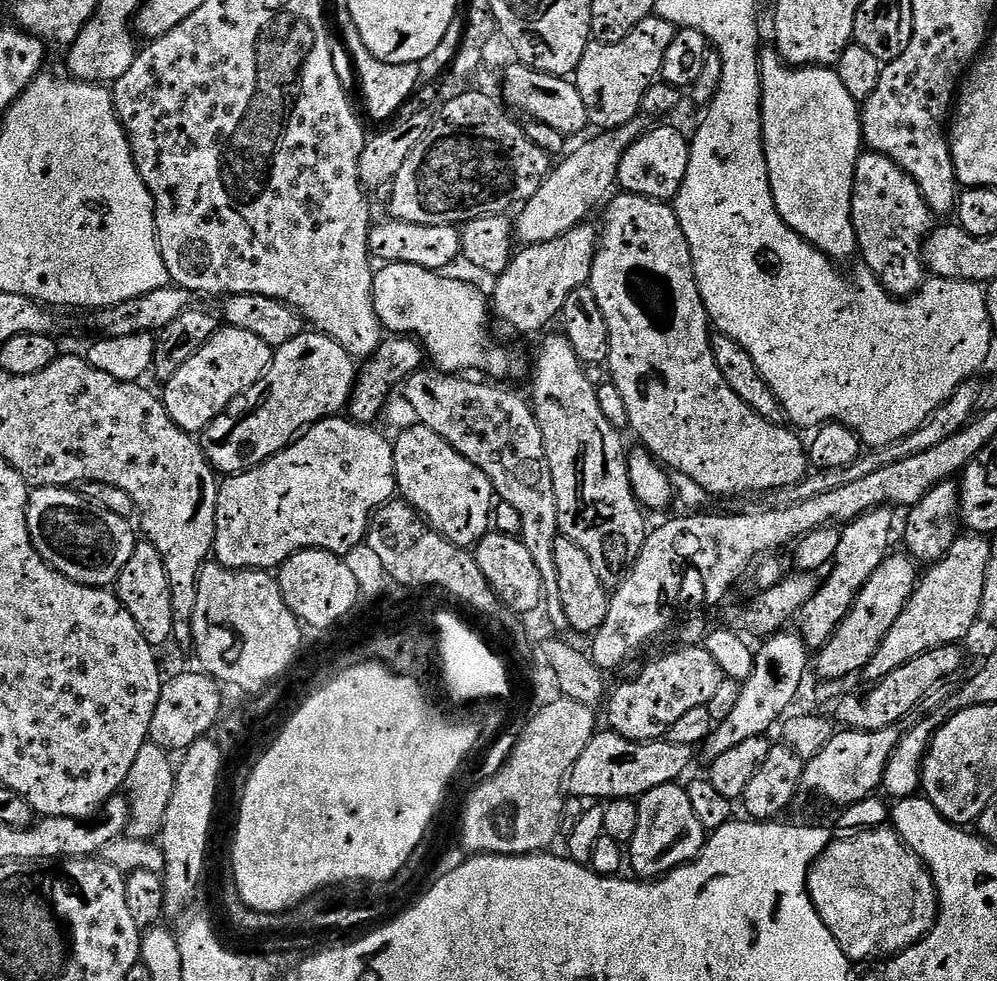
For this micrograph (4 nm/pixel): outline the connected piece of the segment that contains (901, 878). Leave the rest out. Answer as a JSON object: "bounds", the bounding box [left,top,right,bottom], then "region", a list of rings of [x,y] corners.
{"bounds":[808,826,940,956],"region":[[[872,826],[867,830],[845,835],[848,836],[845,840],[840,840],[840,838],[833,839],[831,846],[813,864],[812,871],[808,874],[808,895],[811,896],[818,914],[826,922],[826,926],[834,934],[836,941],[845,944],[845,946],[850,946],[854,954],[887,953],[889,956],[893,956],[895,952],[906,950],[912,944],[923,940],[936,924],[936,914],[940,907],[940,900],[936,896],[936,883],[932,880],[932,873],[929,872],[924,861],[904,843],[899,831],[889,828],[875,828],[875,826]]]}

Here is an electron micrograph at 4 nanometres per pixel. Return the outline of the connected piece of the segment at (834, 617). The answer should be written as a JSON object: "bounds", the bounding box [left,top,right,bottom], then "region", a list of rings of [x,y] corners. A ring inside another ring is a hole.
{"bounds":[798,507,893,650],"region":[[[887,507],[877,508],[840,532],[836,558],[827,569],[828,577],[817,587],[814,598],[810,598],[810,602],[806,602],[806,606],[802,606],[798,613],[798,635],[809,649],[820,650],[828,643],[859,599],[860,592],[893,551],[892,516],[888,512],[892,513]]]}

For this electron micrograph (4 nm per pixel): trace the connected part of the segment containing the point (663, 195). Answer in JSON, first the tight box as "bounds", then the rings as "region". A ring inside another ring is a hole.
{"bounds":[618,128,690,202],"region":[[[656,128],[653,132],[651,129],[624,152],[618,184],[625,193],[633,196],[672,202],[682,190],[689,162],[690,140],[687,135],[684,137],[676,128]]]}

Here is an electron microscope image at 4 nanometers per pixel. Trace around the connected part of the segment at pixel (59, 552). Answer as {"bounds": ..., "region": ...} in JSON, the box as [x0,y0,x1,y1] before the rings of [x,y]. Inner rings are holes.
{"bounds":[28,487,138,589],"region":[[[71,487],[67,488],[32,488],[28,498],[28,529],[32,534],[32,544],[36,547],[36,552],[41,556],[45,562],[54,570],[58,570],[66,578],[70,578],[74,582],[83,584],[85,588],[103,588],[107,589],[109,586],[115,585],[119,580],[124,567],[130,562],[130,558],[134,554],[138,537],[132,533],[132,528],[128,525],[129,521],[118,514],[110,514],[110,510],[100,507],[98,504],[92,503],[91,500],[84,499],[79,491],[73,490]]]}

